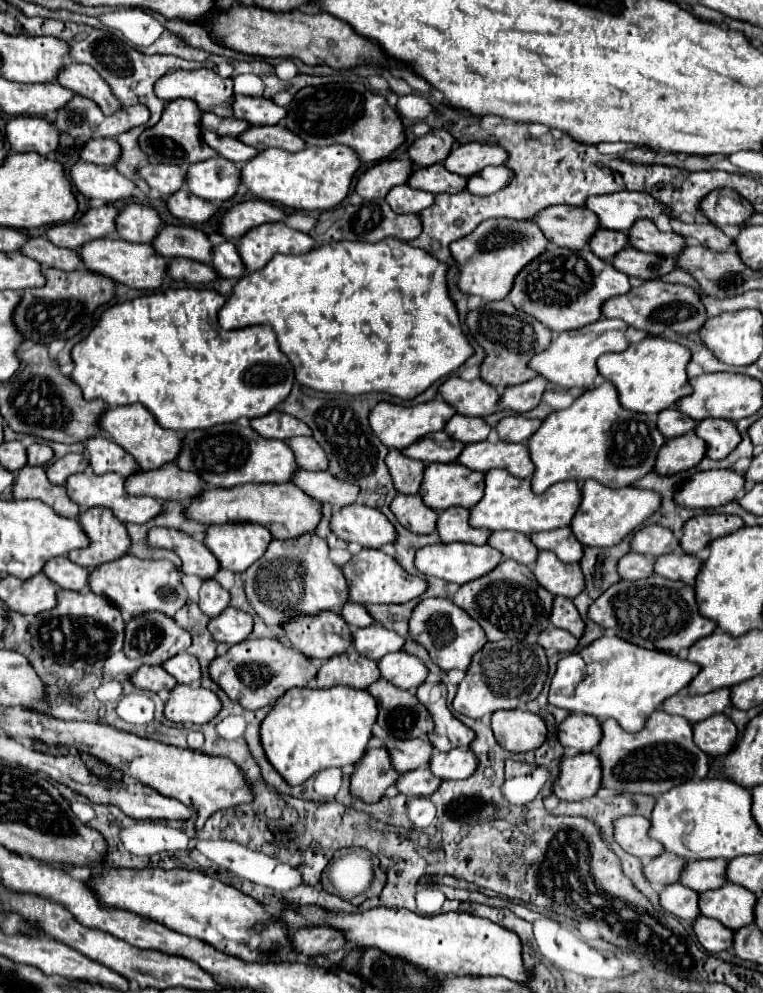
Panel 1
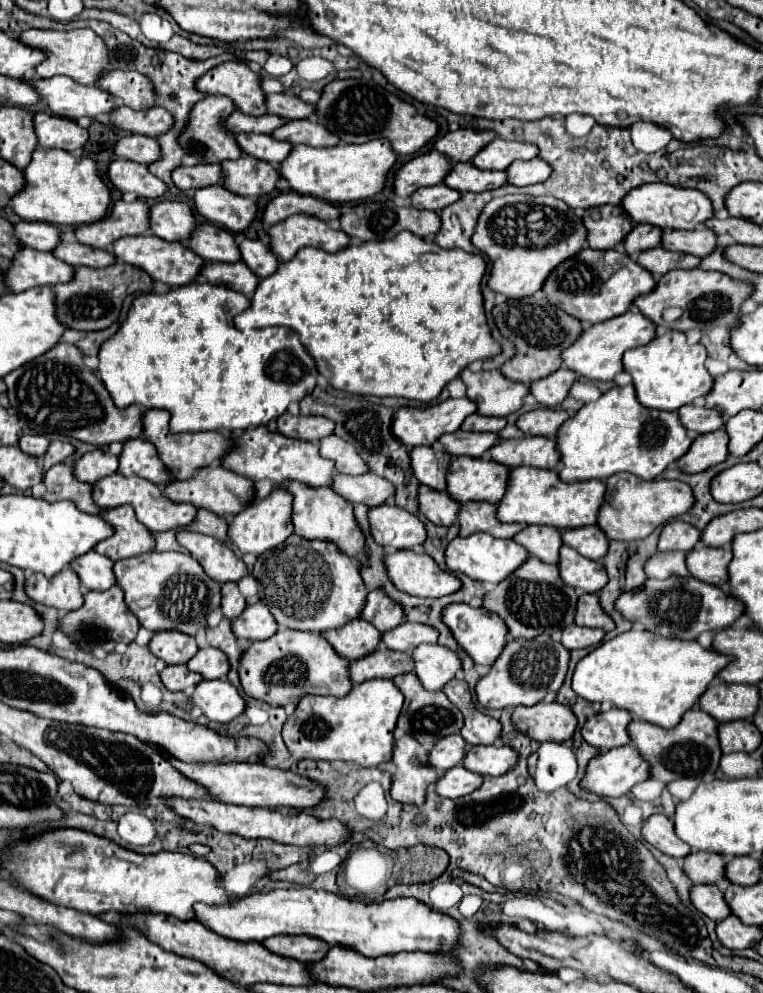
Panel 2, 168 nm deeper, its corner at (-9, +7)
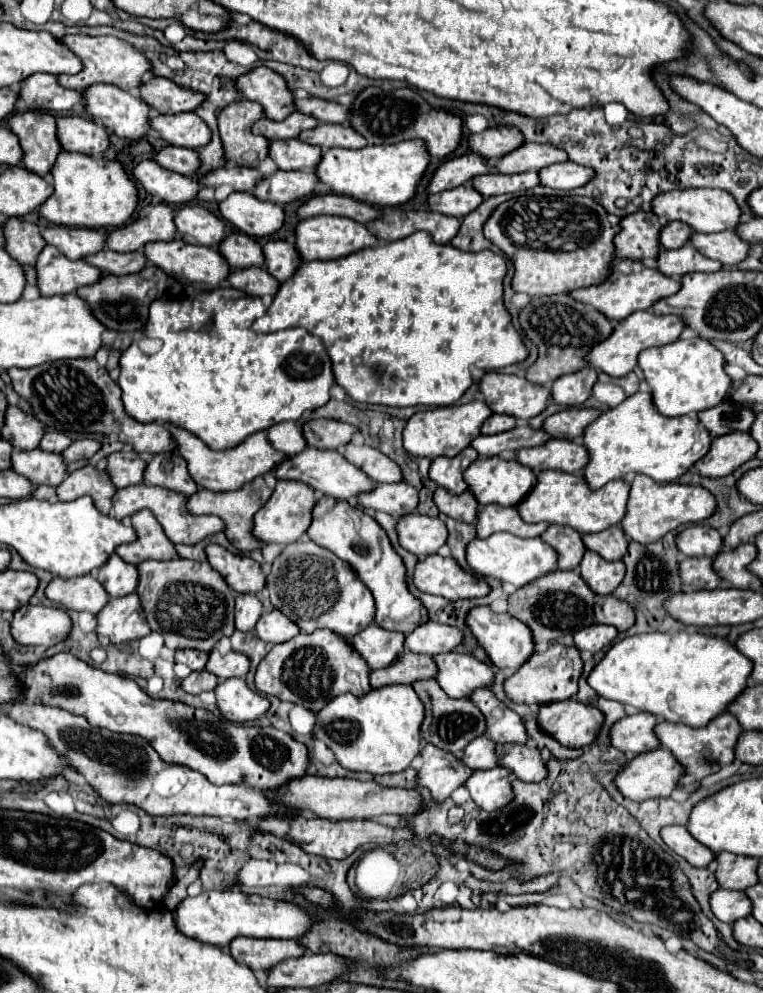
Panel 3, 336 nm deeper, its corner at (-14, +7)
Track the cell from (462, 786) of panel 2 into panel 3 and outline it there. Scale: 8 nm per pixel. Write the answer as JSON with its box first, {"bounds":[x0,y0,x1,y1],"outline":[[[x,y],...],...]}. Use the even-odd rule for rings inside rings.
{"bounds":[464,768,510,810],"outline":[[[490,768],[474,770],[464,782],[470,792],[470,798],[484,810],[498,810],[510,802],[510,770]]]}

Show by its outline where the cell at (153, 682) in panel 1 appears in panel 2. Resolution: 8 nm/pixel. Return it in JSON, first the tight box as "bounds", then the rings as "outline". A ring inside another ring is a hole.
{"bounds":[161,666,203,692],"outline":[[[167,666],[165,670],[161,670],[161,680],[169,692],[181,692],[187,686],[199,684],[203,678],[201,674],[191,672],[187,666]]]}

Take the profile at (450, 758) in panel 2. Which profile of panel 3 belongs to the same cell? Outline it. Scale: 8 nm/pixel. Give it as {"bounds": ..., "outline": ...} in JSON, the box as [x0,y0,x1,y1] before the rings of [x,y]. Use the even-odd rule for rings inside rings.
{"bounds":[460,736,498,770],"outline":[[[486,736],[474,738],[466,746],[466,750],[460,756],[460,760],[462,760],[462,764],[466,764],[472,770],[482,770],[482,768],[494,768],[494,766],[498,766],[496,752],[494,752],[494,742],[488,742]]]}

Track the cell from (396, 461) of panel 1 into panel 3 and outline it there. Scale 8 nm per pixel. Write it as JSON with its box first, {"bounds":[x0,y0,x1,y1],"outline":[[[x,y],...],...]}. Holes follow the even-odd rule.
{"bounds":[430,448,478,494],"outline":[[[464,448],[460,454],[456,454],[454,458],[448,456],[438,456],[432,460],[430,464],[430,478],[446,488],[452,494],[462,494],[466,490],[466,484],[462,480],[462,472],[478,458],[478,452],[474,452],[474,448]]]}

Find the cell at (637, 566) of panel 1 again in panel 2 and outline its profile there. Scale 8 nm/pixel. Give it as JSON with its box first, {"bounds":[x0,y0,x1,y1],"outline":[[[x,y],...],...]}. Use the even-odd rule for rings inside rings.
{"bounds":[645,552,691,580],"outline":[[[657,552],[649,558],[645,564],[645,572],[649,578],[665,580],[669,576],[691,576],[685,566],[685,554],[683,552]]]}

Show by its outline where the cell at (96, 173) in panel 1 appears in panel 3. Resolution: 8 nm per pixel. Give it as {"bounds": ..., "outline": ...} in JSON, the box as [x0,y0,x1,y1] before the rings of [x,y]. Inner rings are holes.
{"bounds":[132,160,200,204],"outline":[[[142,160],[140,164],[136,164],[132,168],[132,176],[148,194],[158,196],[168,204],[186,204],[200,190],[200,184],[196,180],[164,170],[154,160]]]}

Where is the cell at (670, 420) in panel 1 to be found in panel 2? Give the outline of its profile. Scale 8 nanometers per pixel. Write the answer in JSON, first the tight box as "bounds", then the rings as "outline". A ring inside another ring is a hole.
{"bounds":[679,404,725,434],"outline":[[[693,404],[683,406],[679,410],[679,418],[681,418],[681,424],[685,424],[685,428],[689,432],[695,432],[695,434],[715,432],[715,430],[721,430],[725,426],[725,420],[717,410],[699,408]]]}

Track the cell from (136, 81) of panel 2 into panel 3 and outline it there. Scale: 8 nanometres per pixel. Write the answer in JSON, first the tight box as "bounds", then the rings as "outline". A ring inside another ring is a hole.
{"bounds":[138,76,204,114],"outline":[[[152,76],[150,80],[142,82],[138,92],[140,92],[140,98],[158,114],[192,112],[204,100],[200,92],[180,88],[178,84],[162,76]]]}

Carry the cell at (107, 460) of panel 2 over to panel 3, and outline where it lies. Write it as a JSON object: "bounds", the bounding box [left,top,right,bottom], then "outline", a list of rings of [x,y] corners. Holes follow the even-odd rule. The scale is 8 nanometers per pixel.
{"bounds":[106,452,146,488],"outline":[[[114,452],[108,456],[106,474],[116,488],[126,488],[130,484],[142,482],[142,472],[146,468],[146,456],[132,452]]]}

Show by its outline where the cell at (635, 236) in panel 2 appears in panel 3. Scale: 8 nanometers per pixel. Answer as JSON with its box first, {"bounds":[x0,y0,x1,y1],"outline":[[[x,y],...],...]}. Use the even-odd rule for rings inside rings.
{"bounds":[658,222,692,248],"outline":[[[668,222],[666,226],[662,226],[658,240],[662,248],[678,248],[688,242],[690,234],[692,230],[688,226],[682,226],[682,222]]]}

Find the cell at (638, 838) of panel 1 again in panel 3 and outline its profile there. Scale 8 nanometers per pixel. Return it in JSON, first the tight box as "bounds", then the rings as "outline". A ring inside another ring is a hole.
{"bounds":[660,826,714,866],"outline":[[[664,826],[660,830],[660,836],[664,840],[664,844],[676,852],[678,856],[682,856],[684,860],[688,860],[692,866],[708,866],[714,860],[714,852],[710,852],[706,846],[702,846],[698,840],[694,840],[690,836],[690,832],[686,830],[686,826]]]}

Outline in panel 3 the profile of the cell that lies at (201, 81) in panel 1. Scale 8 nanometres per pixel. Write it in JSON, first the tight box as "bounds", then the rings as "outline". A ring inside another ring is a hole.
{"bounds":[236,66,294,120],"outline":[[[266,66],[242,74],[236,86],[244,98],[258,102],[264,108],[264,116],[270,120],[282,120],[294,112],[292,92],[288,90],[286,80]]]}

